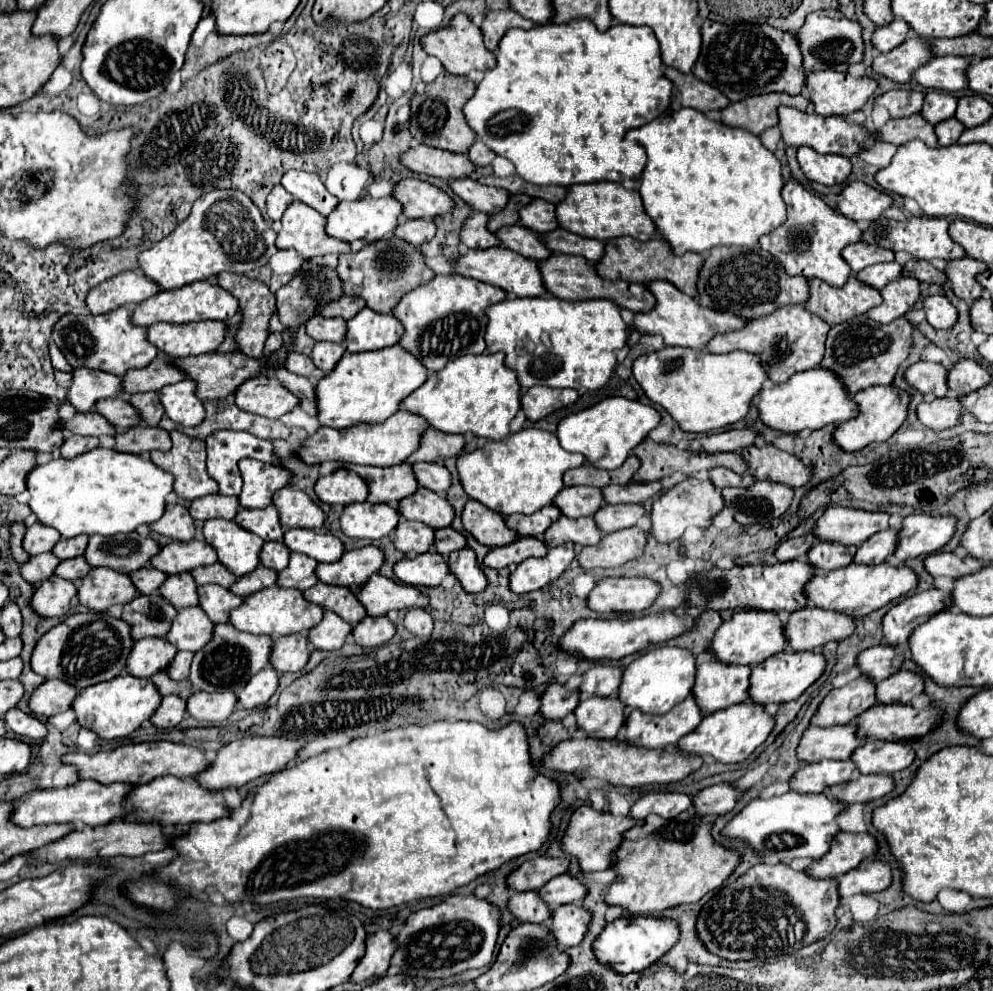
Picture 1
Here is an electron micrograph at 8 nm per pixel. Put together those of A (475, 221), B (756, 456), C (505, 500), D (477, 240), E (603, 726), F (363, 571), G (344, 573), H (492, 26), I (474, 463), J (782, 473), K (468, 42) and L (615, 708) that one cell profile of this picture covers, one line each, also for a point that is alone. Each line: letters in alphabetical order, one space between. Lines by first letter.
A D
B J
C I
E L
F G
H
K

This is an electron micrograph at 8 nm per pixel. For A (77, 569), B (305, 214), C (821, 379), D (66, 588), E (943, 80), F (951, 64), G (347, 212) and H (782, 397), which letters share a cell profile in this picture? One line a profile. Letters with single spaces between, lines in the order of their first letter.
A
B
C H
D
E F
G

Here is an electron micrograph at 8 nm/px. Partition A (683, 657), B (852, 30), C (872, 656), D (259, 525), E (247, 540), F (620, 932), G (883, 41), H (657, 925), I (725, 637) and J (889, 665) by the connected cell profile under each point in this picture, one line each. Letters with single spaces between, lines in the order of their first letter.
A
B
C J
D
E
F H
G
I

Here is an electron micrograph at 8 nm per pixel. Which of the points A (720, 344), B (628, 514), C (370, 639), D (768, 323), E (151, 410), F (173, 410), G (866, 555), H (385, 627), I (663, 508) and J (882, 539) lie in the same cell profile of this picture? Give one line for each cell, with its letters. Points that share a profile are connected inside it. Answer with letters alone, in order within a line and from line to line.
A D
B
C H
E
F
G J
I

